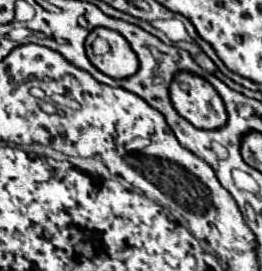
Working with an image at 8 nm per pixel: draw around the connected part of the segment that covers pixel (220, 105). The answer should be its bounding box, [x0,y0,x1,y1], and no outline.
[168,72,226,130]

